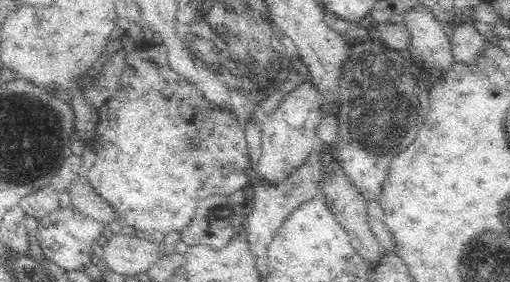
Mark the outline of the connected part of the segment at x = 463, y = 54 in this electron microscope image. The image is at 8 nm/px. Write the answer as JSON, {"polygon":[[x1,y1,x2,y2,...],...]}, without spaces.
{"polygon":[[473,23,453,24,453,37,450,44,452,47,452,57,455,63,462,66,473,65,484,51,486,39,477,32]]}

